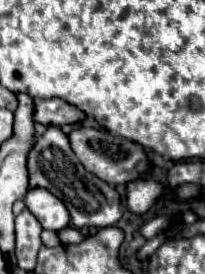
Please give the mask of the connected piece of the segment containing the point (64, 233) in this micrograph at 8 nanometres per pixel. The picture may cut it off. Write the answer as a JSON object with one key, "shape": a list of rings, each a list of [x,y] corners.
{"shape":[[[74,227],[62,229],[62,231],[58,233],[58,237],[60,237],[60,241],[62,241],[64,245],[78,245],[80,241],[86,239],[86,235],[82,235],[82,233],[80,233],[78,229],[74,229]]]}

